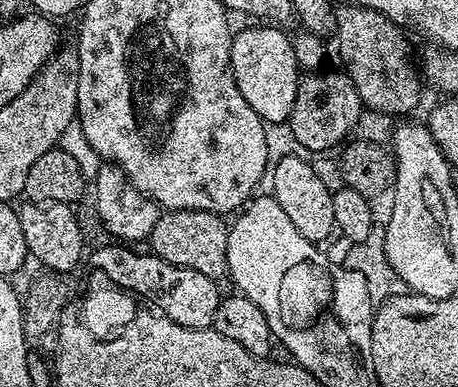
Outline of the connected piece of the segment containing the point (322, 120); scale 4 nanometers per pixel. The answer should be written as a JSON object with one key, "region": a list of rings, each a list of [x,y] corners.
{"region":[[[342,71],[326,72],[306,75],[299,80],[296,103],[292,103],[292,115],[288,122],[290,135],[294,136],[310,155],[322,155],[330,151],[328,149],[333,145],[341,146],[355,132],[357,121],[364,110],[352,79]]]}

